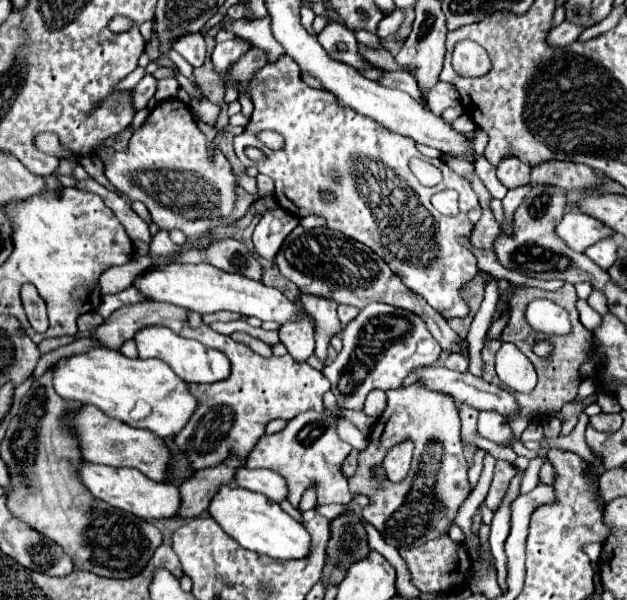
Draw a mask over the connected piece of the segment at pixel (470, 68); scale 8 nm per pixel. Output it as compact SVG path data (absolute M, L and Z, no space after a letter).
M474 41L456 43L452 53L452 65L458 75L476 78L490 69L490 57L484 47Z

